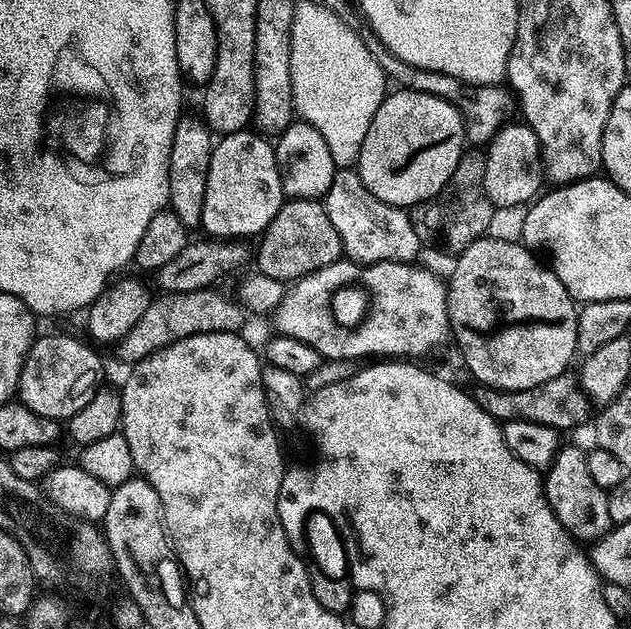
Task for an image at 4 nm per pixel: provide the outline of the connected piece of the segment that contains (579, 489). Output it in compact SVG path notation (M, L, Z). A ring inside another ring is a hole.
M561 446L552 456L552 464L546 468L543 481L544 496L548 498L550 509L573 539L595 541L612 530L608 491L596 485L590 477L585 448Z

